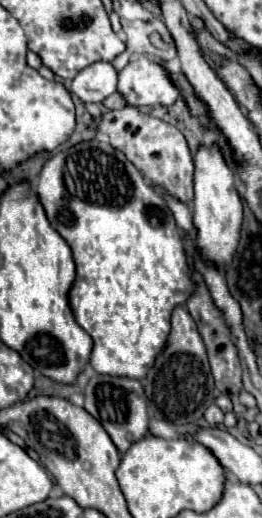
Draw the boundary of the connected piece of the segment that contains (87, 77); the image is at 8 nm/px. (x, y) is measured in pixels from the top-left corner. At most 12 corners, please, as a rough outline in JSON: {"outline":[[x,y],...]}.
{"outline":[[109,62],[81,70],[71,92],[81,102],[103,102],[117,90]]}

